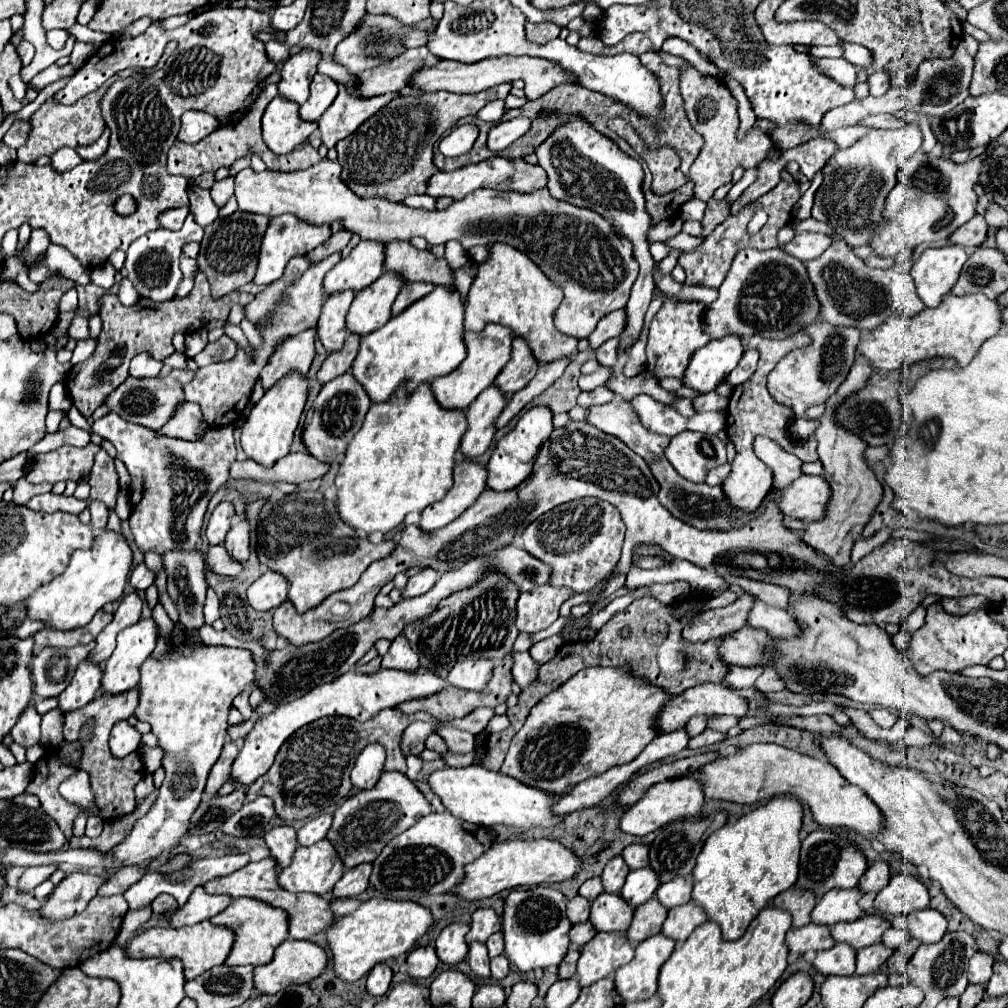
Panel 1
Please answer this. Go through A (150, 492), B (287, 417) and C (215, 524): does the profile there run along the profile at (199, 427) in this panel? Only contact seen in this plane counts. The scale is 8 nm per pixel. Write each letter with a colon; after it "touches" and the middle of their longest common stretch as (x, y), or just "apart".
A: touches (181, 437)
B: apart
C: apart

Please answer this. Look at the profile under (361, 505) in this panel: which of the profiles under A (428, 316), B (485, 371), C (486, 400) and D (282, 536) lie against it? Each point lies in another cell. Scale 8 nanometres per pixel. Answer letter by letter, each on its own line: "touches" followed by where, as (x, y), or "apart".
A: touches (398, 386)
B: touches (440, 403)
C: touches (466, 428)
D: touches (348, 523)

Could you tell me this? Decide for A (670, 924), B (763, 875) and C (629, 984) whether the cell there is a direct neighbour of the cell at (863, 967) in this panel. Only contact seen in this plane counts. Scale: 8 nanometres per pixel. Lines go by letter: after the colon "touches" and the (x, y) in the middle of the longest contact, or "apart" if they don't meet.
A: apart
B: apart
C: apart

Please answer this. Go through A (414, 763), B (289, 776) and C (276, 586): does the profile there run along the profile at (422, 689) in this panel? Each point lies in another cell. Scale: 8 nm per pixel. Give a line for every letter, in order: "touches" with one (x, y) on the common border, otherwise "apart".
A: apart
B: touches (313, 721)
C: apart

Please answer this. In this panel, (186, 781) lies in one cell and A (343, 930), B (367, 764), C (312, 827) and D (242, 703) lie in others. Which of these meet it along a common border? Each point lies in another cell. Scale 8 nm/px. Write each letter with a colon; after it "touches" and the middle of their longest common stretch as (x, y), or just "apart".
A: apart
B: apart
C: apart
D: touches (237, 695)

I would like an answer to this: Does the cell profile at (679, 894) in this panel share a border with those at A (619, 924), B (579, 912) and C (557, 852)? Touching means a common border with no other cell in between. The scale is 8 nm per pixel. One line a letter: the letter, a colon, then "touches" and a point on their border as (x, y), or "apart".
A: apart
B: apart
C: apart

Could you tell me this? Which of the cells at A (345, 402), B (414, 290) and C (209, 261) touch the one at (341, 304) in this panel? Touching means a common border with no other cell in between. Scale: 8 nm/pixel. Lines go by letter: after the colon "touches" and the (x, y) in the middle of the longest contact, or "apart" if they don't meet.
A: apart
B: apart
C: apart

